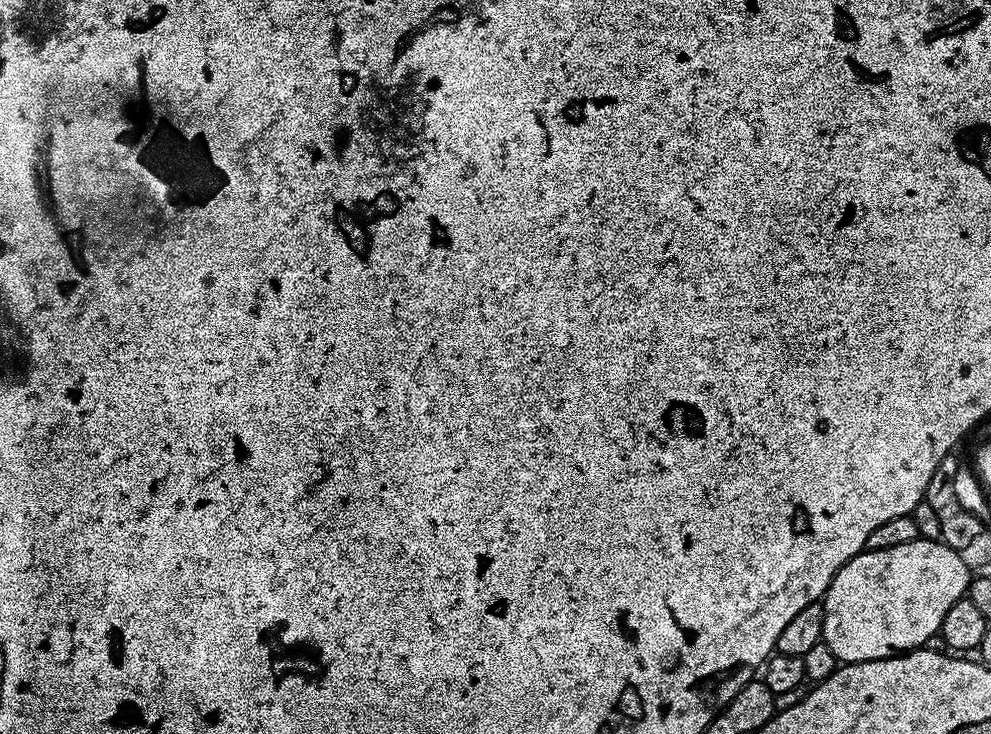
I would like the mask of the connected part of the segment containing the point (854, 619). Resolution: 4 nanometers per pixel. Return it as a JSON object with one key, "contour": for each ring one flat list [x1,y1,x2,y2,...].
{"contour":[[918,539,906,546,890,546,886,550,867,550,850,558,834,574,822,597,824,634,822,642,834,650,837,661,861,664,871,660,886,660,889,656,919,650,939,633,942,618,946,618,954,602,965,599,970,569,959,551,940,540]]}

